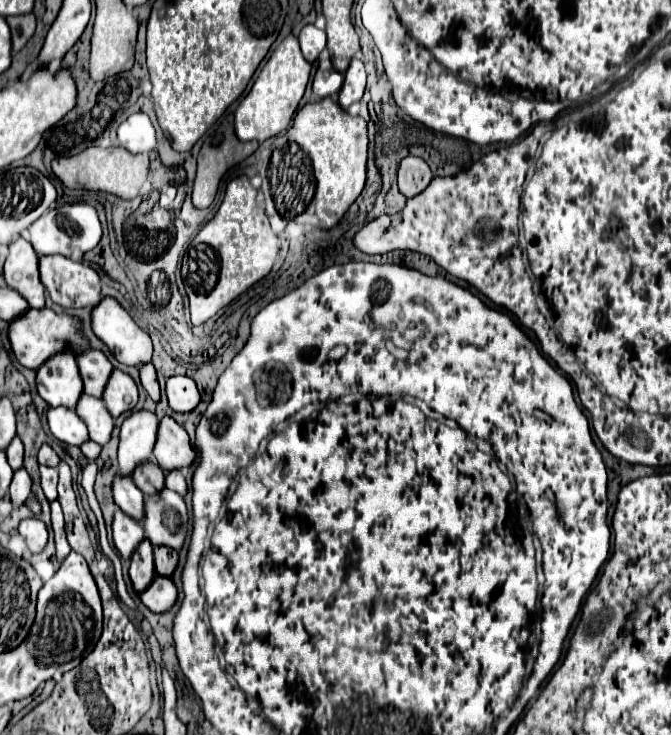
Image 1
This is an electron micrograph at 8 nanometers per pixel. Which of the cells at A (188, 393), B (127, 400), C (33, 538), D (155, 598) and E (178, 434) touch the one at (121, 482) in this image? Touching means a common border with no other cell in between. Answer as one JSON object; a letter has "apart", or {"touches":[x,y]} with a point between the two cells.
{"A":"apart","B":"apart","C":"apart","D":"apart","E":"apart"}

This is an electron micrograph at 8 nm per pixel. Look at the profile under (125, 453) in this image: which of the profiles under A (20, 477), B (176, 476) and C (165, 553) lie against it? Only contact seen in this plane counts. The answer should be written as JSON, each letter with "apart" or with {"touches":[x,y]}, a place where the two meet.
{"A":"apart","B":"apart","C":"apart"}

